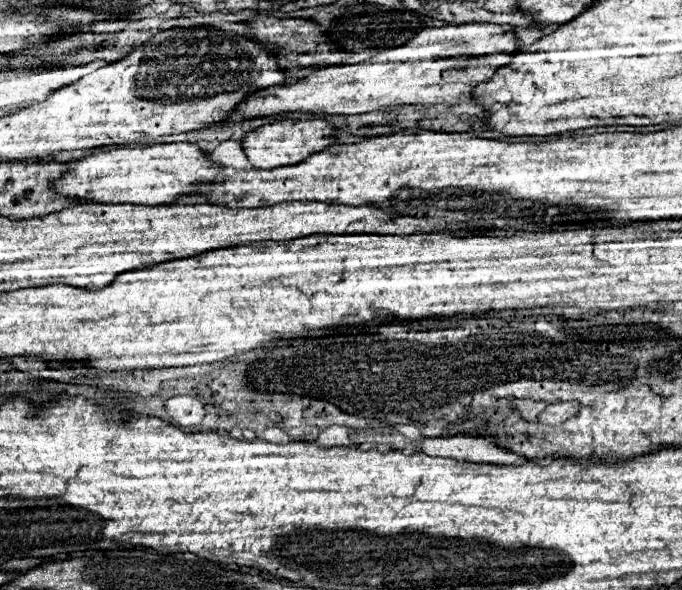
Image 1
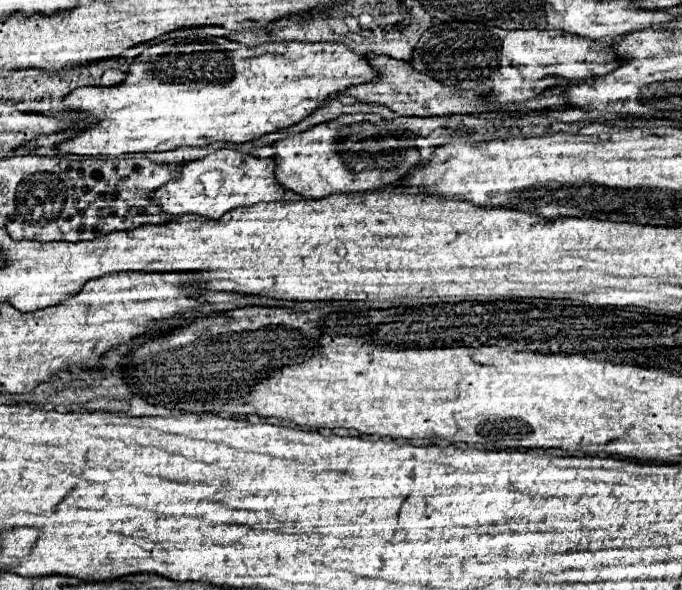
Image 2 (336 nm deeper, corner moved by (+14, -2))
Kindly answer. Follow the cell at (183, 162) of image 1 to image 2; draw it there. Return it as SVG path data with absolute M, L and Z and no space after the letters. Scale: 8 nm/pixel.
M223 150L223 156L209 154L201 160L183 162L179 166L179 178L169 180L155 190L149 198L171 216L199 214L207 218L221 218L225 212L237 206L251 206L257 202L283 200L283 188L273 176L273 158L255 158L237 150Z

